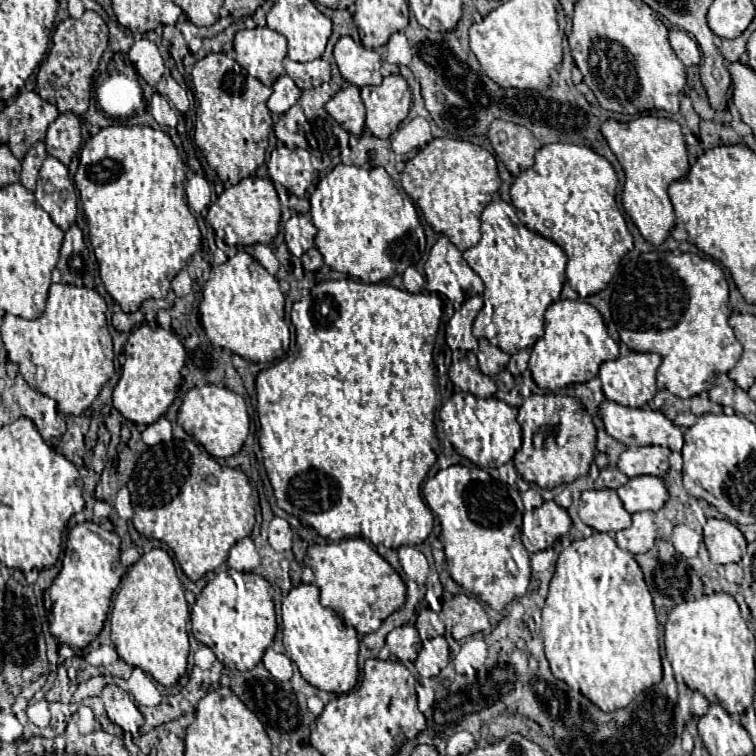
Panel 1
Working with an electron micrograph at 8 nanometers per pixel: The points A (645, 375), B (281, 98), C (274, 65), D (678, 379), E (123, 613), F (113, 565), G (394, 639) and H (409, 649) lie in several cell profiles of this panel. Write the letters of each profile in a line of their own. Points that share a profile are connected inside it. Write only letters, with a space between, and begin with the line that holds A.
A
B
C
D
E
F
G H

